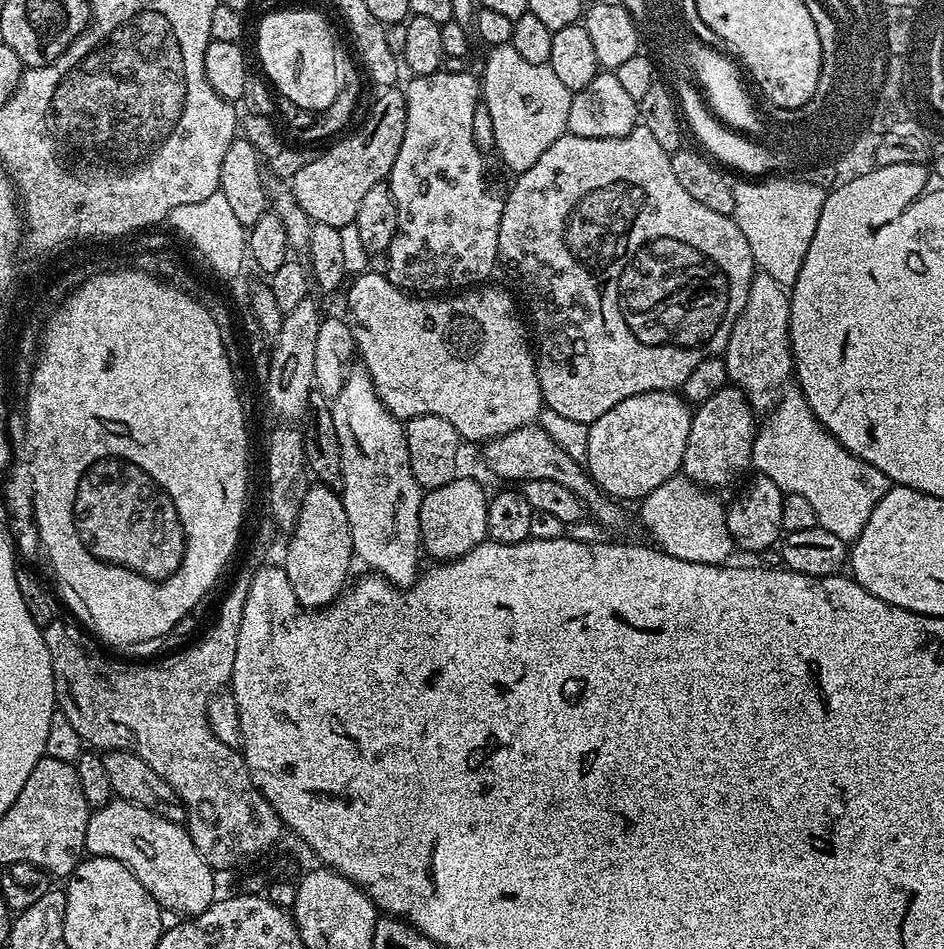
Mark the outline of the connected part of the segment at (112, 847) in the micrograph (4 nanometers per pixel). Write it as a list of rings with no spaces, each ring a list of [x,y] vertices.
[[[113,798],[101,808],[95,809],[86,822],[84,850],[88,856],[109,856],[125,864],[134,874],[134,878],[138,878],[138,882],[142,882],[142,886],[146,886],[149,894],[160,903],[161,909],[168,911],[169,908],[172,912],[181,912],[181,917],[191,918],[202,914],[212,905],[213,900],[217,899],[217,873],[206,862],[206,858],[198,854],[187,827],[170,822],[140,804]]]

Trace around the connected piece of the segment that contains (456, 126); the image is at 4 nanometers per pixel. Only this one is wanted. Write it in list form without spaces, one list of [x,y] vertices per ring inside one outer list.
[[[438,71],[434,74],[426,74],[425,76],[412,76],[409,79],[408,88],[406,87],[406,95],[408,97],[408,101],[406,102],[406,138],[402,138],[402,150],[398,150],[398,158],[394,158],[394,166],[392,167],[392,173],[388,175],[387,185],[392,190],[392,197],[394,198],[394,202],[396,203],[396,209],[398,210],[398,230],[394,234],[394,238],[390,242],[390,246],[388,247],[388,251],[386,253],[386,259],[388,259],[388,268],[386,267],[386,275],[388,277],[388,281],[394,286],[398,286],[402,290],[407,290],[412,294],[440,294],[445,290],[467,290],[473,286],[480,286],[485,283],[484,280],[488,275],[491,274],[495,268],[498,268],[498,226],[500,225],[500,219],[502,218],[502,210],[504,209],[503,199],[498,195],[495,196],[492,193],[492,188],[488,185],[488,168],[484,165],[484,156],[480,153],[480,148],[476,145],[476,104],[478,108],[478,101],[482,96],[482,84],[479,79],[476,80],[472,77],[473,73],[471,71],[467,71],[464,73],[448,73],[446,71]]]

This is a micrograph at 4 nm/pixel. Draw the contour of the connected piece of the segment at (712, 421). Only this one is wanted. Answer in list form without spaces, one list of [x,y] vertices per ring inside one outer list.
[[[725,386],[718,394],[706,398],[692,412],[690,434],[686,438],[686,454],[682,465],[683,475],[696,485],[709,490],[719,490],[723,484],[736,480],[744,471],[752,468],[752,447],[758,431],[752,425],[754,413],[741,388]]]

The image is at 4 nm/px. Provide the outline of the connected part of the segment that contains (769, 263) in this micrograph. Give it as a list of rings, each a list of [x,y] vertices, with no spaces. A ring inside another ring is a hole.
[[[760,178],[755,182],[748,182],[752,184],[739,184],[739,182],[733,183],[732,189],[734,190],[734,210],[732,211],[732,219],[735,220],[736,225],[738,226],[738,230],[742,230],[742,234],[746,234],[746,242],[750,242],[750,252],[752,257],[754,258],[754,262],[756,263],[757,269],[759,271],[765,272],[766,274],[770,274],[770,278],[774,278],[774,282],[778,282],[785,290],[791,289],[792,285],[795,284],[796,279],[798,278],[798,270],[802,270],[802,262],[806,262],[806,250],[810,250],[810,238],[814,238],[814,230],[818,230],[818,214],[822,214],[822,206],[824,205],[824,197],[826,195],[825,189],[819,188],[818,186],[811,184],[810,182],[800,181],[791,178],[780,178],[784,180],[770,180],[774,178]]]

